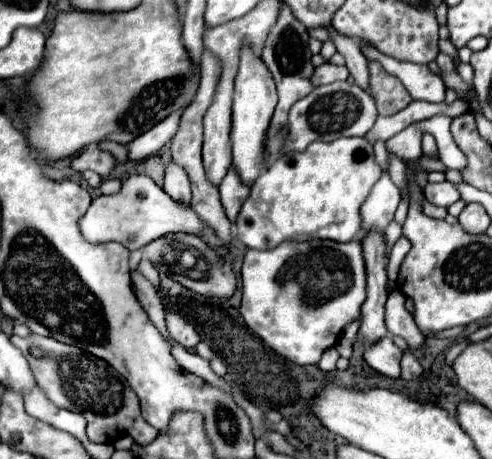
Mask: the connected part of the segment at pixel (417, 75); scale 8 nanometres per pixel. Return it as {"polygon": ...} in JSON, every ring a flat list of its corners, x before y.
{"polygon":[[361,45,360,49,369,61,381,62,381,66,387,72,399,76,403,86,411,92,413,100,427,100,427,102,443,102,445,100,445,84,443,84,441,76,431,74,431,70,427,66,399,62,369,45]]}

